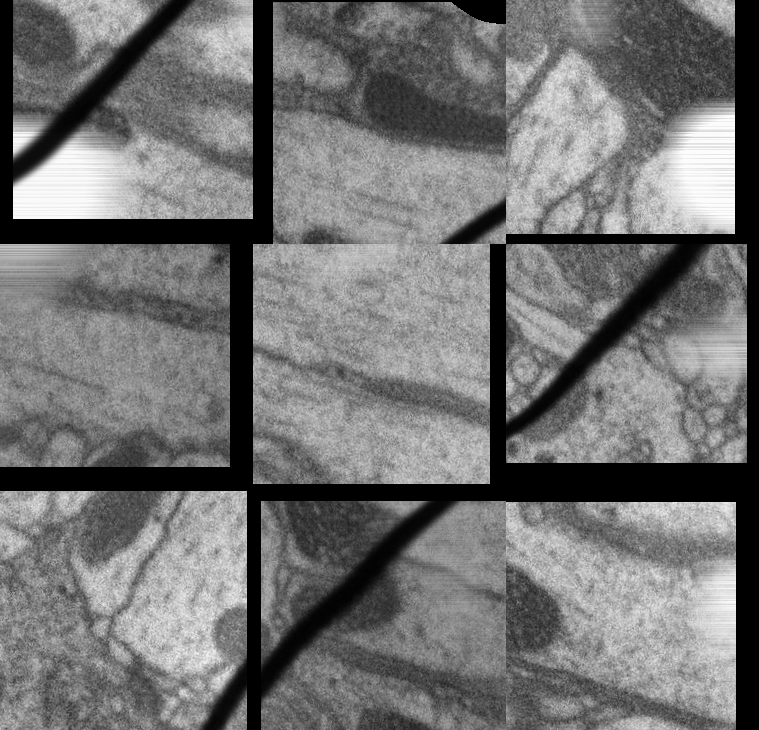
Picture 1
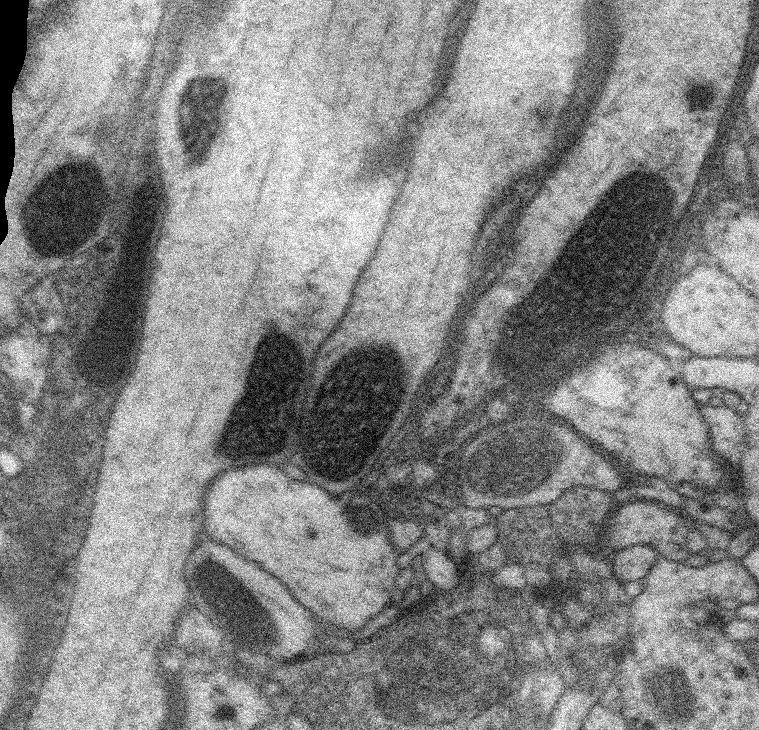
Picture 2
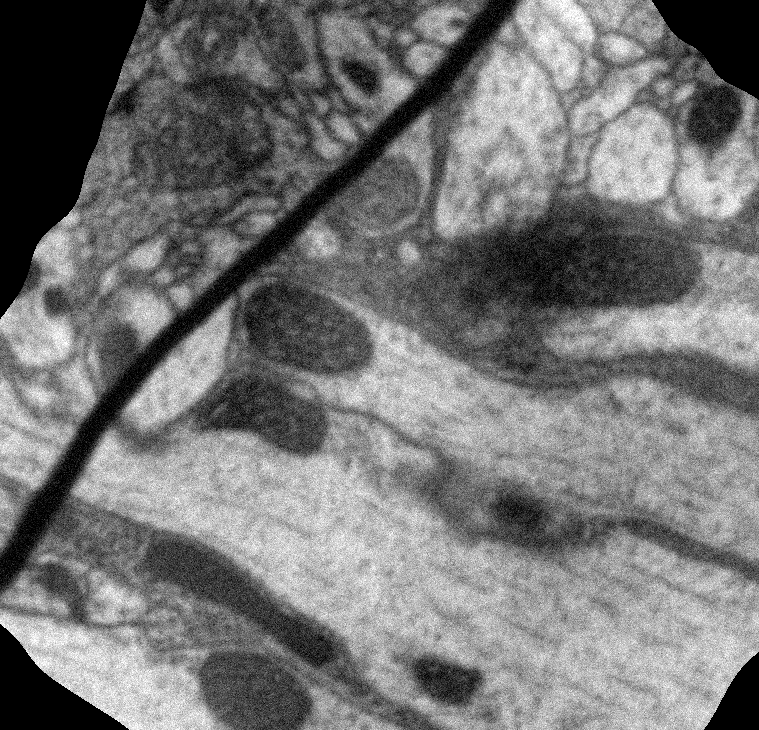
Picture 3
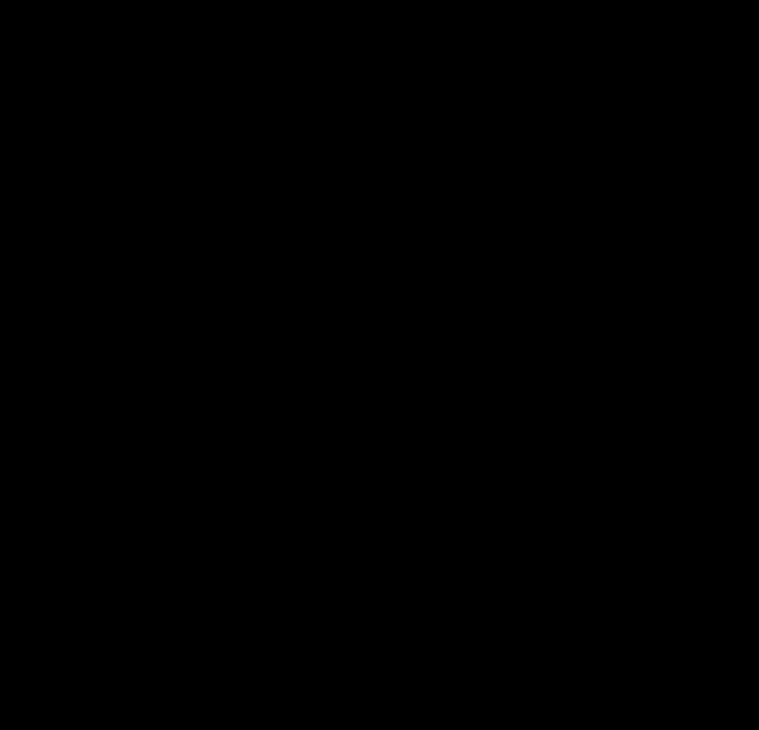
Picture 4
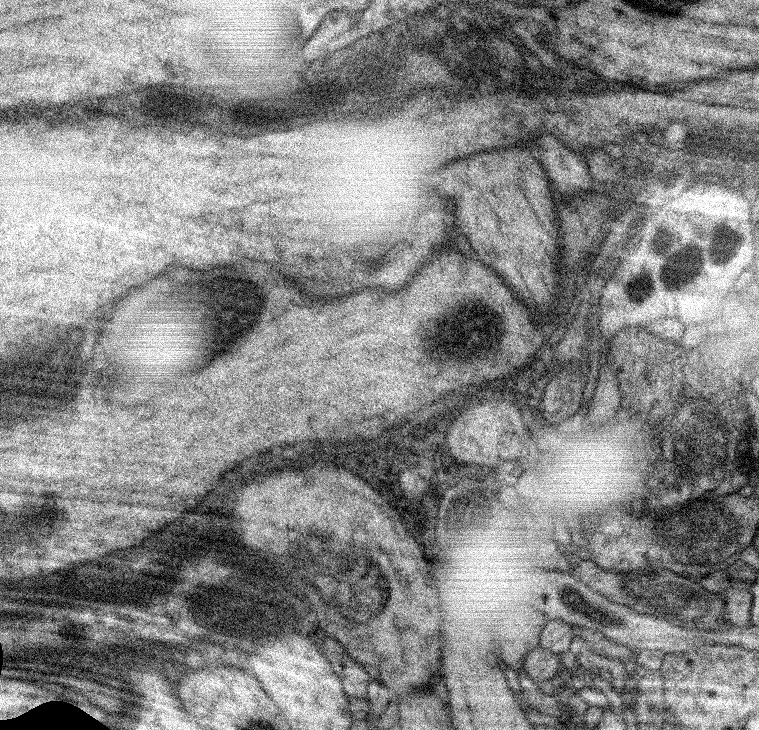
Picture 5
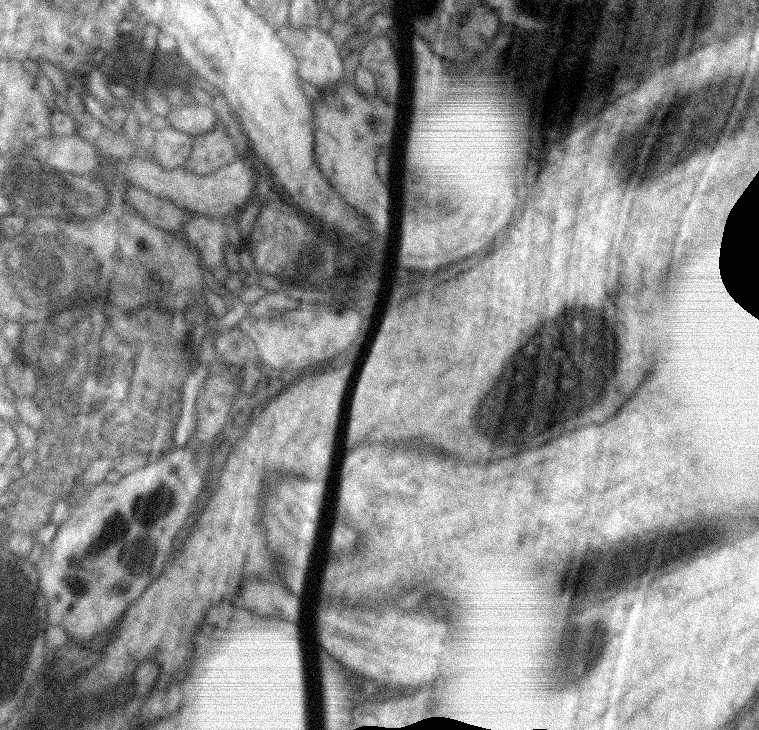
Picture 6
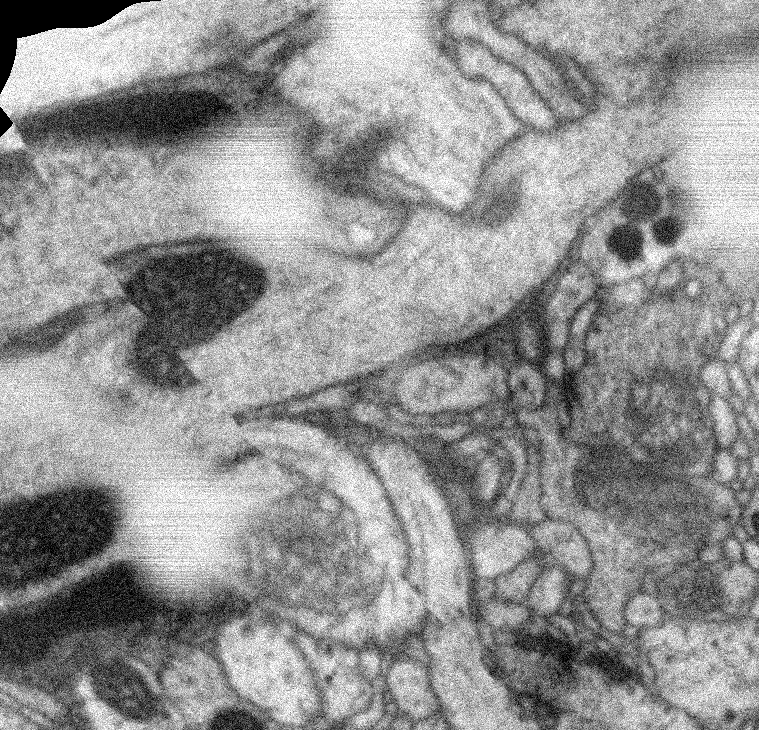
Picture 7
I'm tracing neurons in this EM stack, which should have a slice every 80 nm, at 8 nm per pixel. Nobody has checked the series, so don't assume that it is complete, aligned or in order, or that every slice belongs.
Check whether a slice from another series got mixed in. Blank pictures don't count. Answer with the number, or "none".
none

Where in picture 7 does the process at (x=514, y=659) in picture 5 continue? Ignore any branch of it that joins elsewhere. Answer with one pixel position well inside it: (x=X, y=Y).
(x=513, y=586)

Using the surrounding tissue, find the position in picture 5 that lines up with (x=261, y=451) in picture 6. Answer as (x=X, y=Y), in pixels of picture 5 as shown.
(x=539, y=307)

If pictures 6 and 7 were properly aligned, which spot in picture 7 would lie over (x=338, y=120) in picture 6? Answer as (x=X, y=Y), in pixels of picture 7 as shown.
(x=410, y=634)

